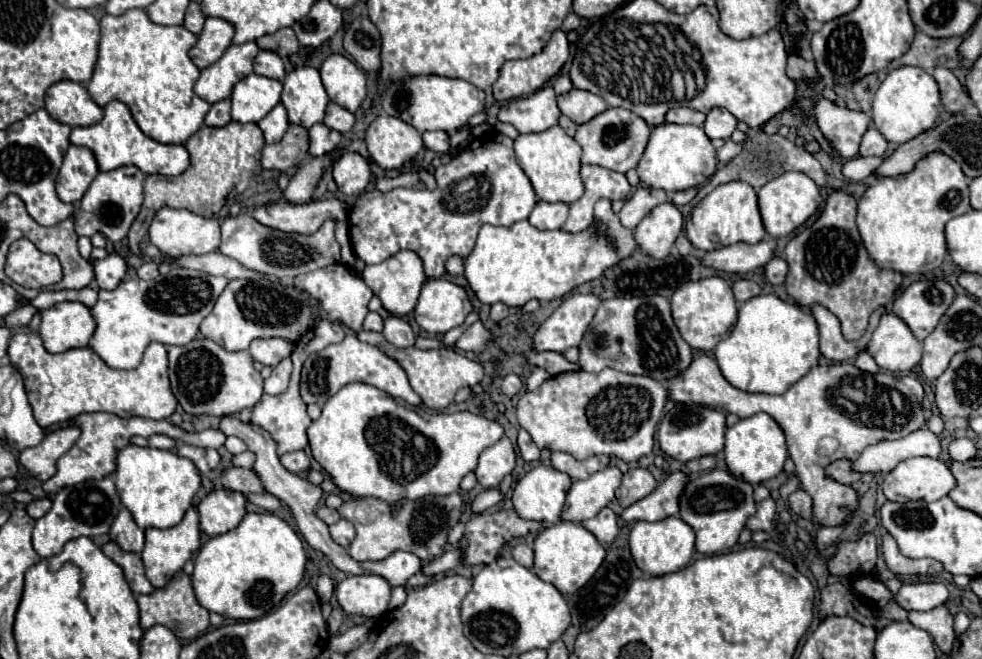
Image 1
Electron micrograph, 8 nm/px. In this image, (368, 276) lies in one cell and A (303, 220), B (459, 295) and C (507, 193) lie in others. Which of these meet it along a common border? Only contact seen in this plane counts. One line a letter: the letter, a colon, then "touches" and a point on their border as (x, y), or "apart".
A: apart
B: touches (418, 296)
C: touches (403, 250)

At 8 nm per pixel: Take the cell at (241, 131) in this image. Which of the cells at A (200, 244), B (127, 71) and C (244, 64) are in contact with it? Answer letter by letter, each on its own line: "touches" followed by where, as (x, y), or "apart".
A: touches (177, 208)
B: touches (192, 134)
C: apart

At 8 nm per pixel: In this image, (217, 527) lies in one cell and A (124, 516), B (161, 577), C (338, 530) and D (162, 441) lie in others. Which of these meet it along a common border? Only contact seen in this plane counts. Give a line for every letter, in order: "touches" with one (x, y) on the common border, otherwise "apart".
A: apart
B: touches (198, 522)
C: apart
D: apart

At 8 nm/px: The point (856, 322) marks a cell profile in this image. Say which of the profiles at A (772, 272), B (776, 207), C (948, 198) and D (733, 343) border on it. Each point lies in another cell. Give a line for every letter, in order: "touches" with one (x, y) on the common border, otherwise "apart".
A: touches (788, 268)
B: touches (798, 229)
C: touches (864, 245)
D: touches (798, 305)

